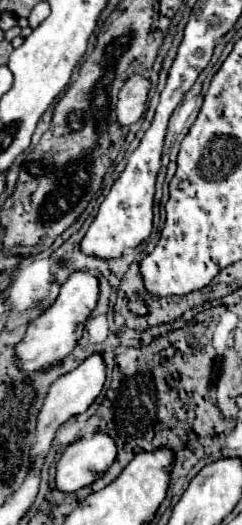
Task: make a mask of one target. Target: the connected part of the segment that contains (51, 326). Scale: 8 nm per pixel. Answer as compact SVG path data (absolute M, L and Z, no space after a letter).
M89 271L71 273L69 279L61 285L61 293L55 299L55 303L43 315L39 315L35 321L29 323L21 345L17 345L17 361L19 361L21 369L37 371L37 369L45 369L57 361L63 361L73 351L77 341L81 339L85 321L91 315L91 311L95 309L97 299L99 299L97 277Z

